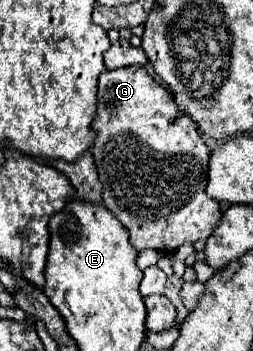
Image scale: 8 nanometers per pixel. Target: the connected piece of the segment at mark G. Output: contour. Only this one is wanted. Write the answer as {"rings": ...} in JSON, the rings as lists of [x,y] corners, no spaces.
{"rings":[[[145,67],[105,69],[99,75],[97,113],[91,129],[95,131],[91,153],[103,183],[101,201],[129,231],[129,241],[137,251],[157,249],[173,253],[187,241],[209,237],[221,217],[219,203],[205,193],[209,149],[197,133],[197,125],[179,109],[173,95],[147,75]]]}

